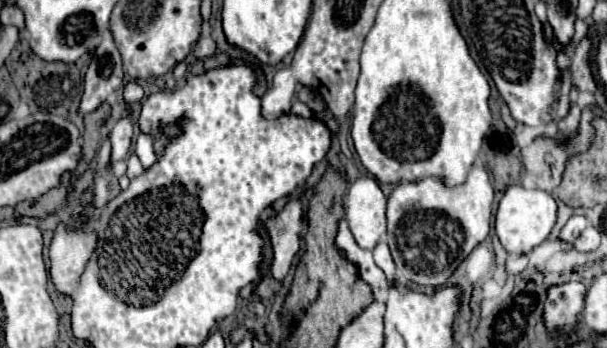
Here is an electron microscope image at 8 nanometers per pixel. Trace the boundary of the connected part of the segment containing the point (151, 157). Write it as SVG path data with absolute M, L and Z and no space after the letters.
M140 133L140 137L138 137L134 153L138 155L138 159L140 159L140 163L142 163L142 167L144 167L144 169L148 169L148 167L156 161L156 153L154 153L152 139L150 139L148 135L144 135L144 133Z

